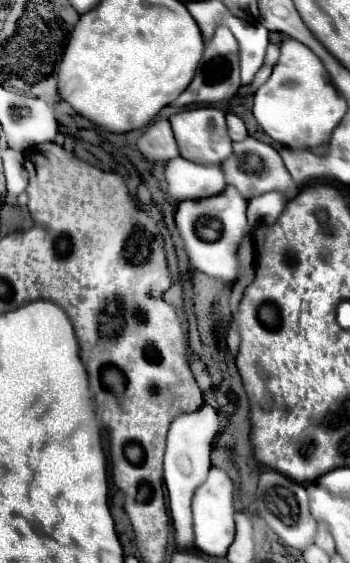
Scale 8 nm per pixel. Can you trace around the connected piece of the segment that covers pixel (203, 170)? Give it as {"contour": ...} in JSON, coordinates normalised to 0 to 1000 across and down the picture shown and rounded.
{"contour":[[[526,279],[480,286],[474,304],[474,339],[486,353],[583,353],[646,336],[646,318],[629,293],[566,293]]]}

